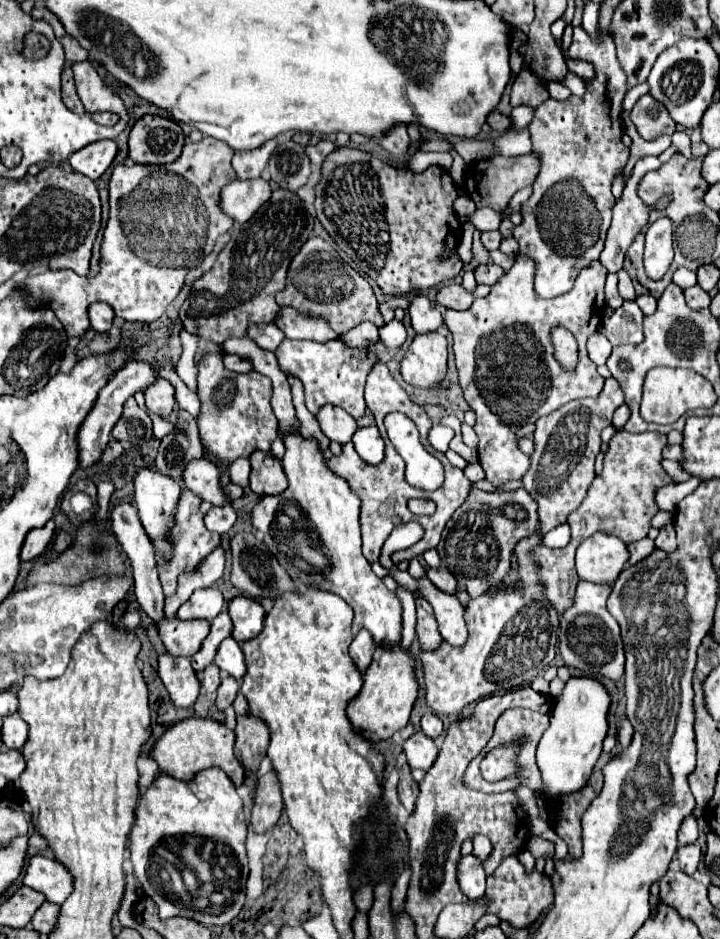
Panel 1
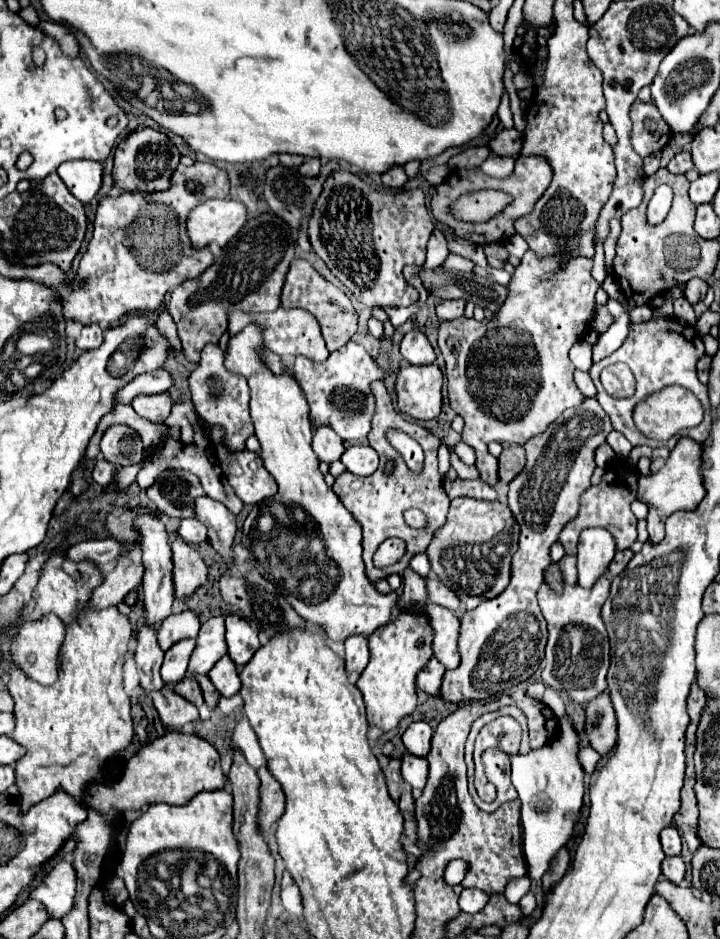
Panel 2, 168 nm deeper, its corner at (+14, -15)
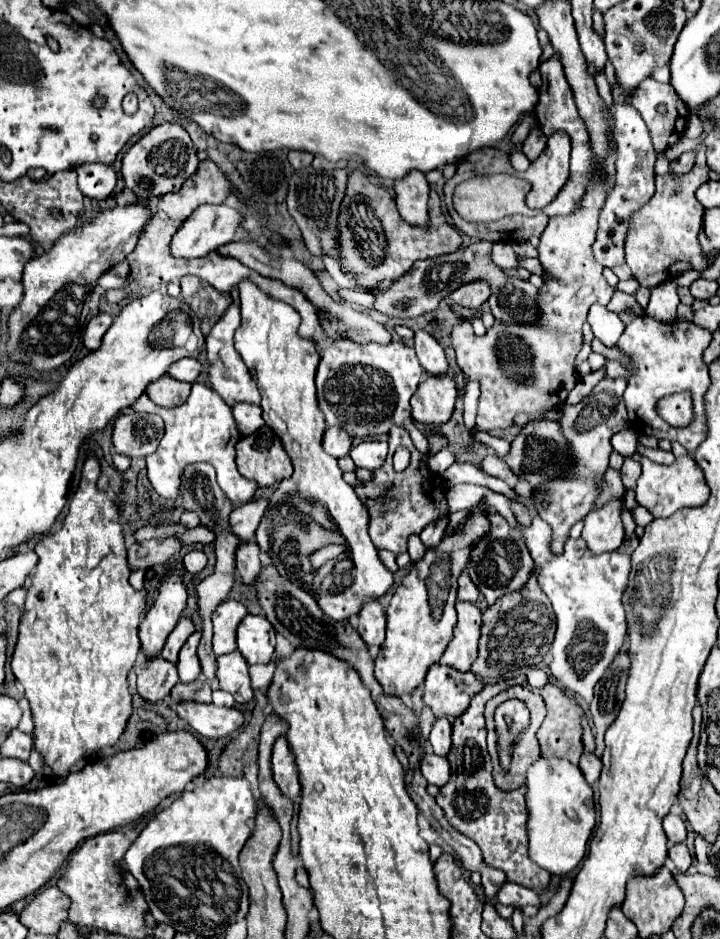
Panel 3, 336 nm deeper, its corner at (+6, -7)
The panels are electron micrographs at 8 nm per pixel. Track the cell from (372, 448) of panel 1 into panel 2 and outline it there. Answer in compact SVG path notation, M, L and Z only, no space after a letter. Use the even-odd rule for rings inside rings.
M366 444L348 446L340 460L346 466L346 470L356 474L356 476L370 476L378 468L378 456Z

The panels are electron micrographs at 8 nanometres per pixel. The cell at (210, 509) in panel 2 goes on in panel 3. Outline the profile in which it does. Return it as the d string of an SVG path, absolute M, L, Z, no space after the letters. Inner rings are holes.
M244 542L240 546L240 552L236 554L236 570L244 584L256 584L256 578L262 570L260 558L258 558L258 544L256 542Z

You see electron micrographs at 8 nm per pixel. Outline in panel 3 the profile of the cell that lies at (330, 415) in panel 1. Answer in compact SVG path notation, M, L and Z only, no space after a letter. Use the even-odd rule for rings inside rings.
M332 426L332 428L326 428L322 444L324 444L324 450L326 450L330 456L342 458L342 456L346 456L346 454L350 452L350 448L352 448L352 438L350 438L342 428Z

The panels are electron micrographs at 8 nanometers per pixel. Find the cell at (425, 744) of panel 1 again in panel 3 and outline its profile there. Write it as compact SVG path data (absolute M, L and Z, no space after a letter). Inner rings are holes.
M428 752L422 758L422 776L428 780L428 784L436 784L436 786L444 786L450 778L450 764L446 758L436 756L432 752Z

